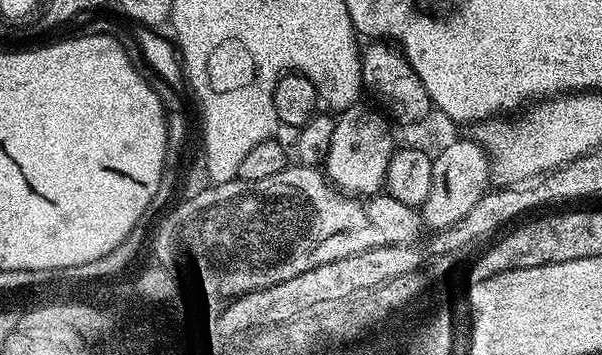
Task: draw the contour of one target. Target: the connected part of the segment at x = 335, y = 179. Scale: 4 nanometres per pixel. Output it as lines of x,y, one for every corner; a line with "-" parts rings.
358,102
336,117
335,134
331,134
331,146
323,165
323,171
334,188
358,198
376,196
384,189
387,166
395,151
390,121
376,107
373,108
364,108
364,103

